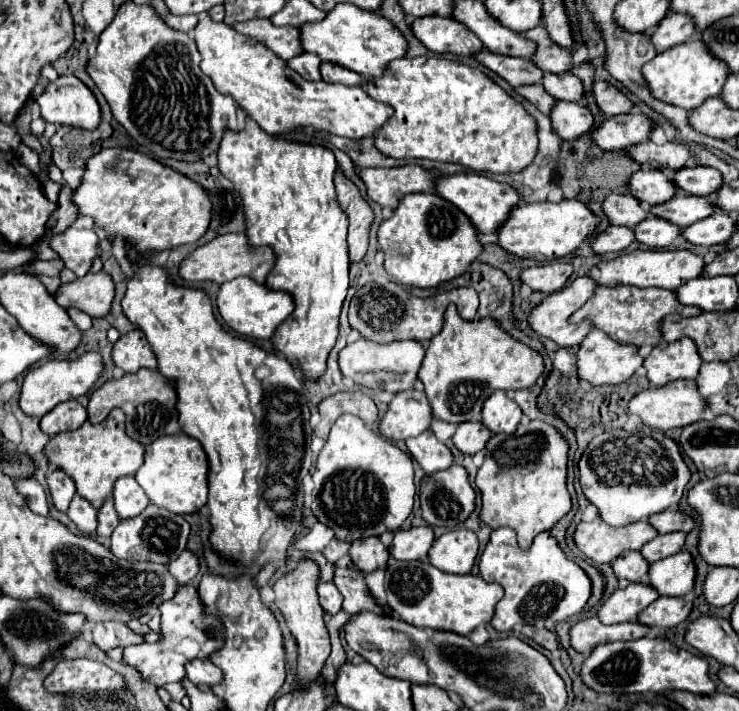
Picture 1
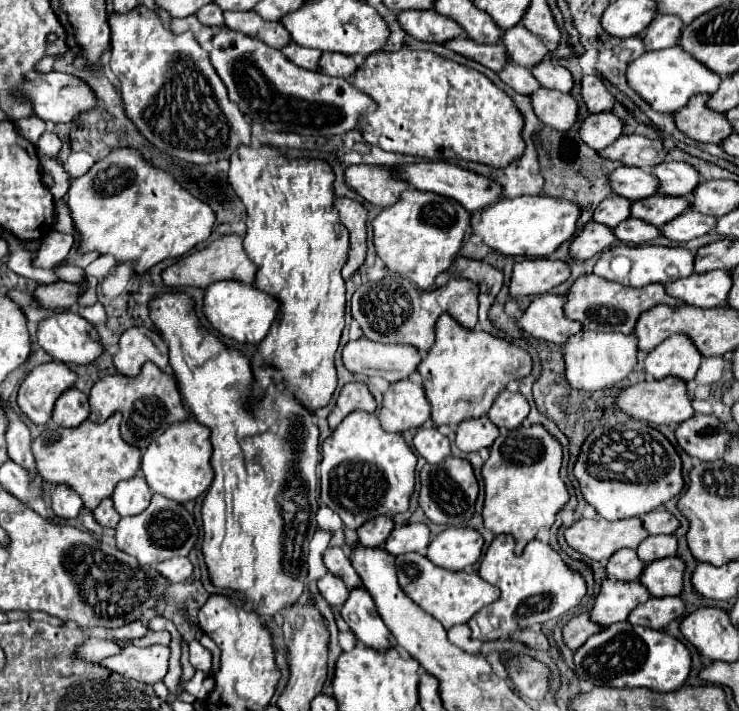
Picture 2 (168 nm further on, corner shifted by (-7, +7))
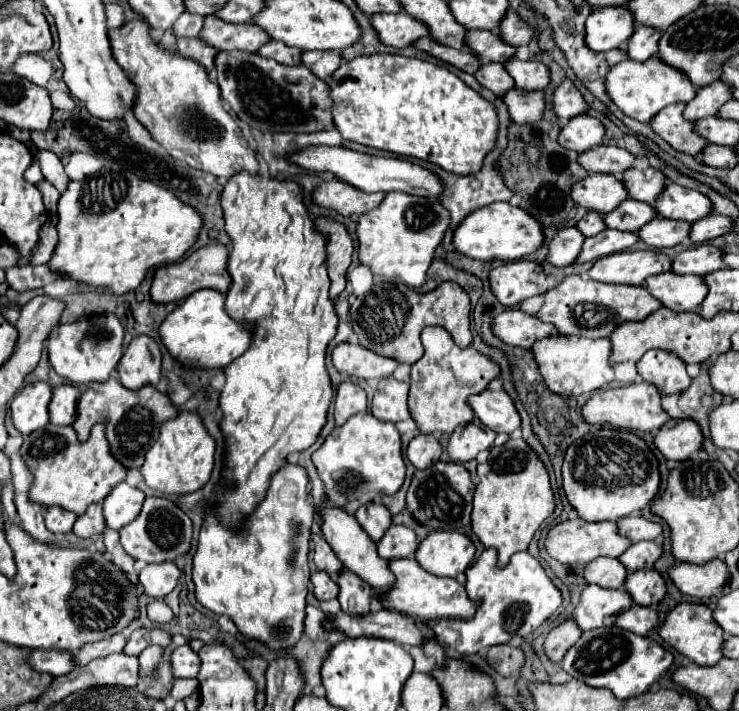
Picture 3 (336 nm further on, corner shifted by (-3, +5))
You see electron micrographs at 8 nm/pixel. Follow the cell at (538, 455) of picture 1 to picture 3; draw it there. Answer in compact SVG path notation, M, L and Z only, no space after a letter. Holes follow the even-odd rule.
M509 439L501 447L493 447L491 455L485 463L477 465L479 485L473 497L473 517L471 527L473 533L481 539L485 547L495 547L499 551L499 567L505 567L513 553L523 551L529 547L535 531L543 525L543 521L555 511L555 495L549 483L549 473L541 461L541 457L523 441L523 439Z

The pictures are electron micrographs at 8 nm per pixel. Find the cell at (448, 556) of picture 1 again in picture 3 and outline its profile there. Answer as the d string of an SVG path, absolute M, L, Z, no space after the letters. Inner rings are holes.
M431 531L415 551L417 563L437 577L457 577L475 555L473 541L457 531Z

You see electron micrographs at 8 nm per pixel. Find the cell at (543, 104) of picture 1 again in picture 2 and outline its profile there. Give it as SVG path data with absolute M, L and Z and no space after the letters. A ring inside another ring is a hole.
M507 63L499 73L499 79L513 87L517 93L523 93L523 95L529 95L533 93L535 89L539 89L539 83L535 81L535 77L531 75L529 69L521 67L521 65L515 65L515 63Z

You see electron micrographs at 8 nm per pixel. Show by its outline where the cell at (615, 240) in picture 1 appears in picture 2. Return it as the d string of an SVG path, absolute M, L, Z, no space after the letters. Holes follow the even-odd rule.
M589 221L571 241L569 245L569 255L573 259L591 259L597 253L617 245L617 239L613 235L613 229L607 225L599 225L595 221Z

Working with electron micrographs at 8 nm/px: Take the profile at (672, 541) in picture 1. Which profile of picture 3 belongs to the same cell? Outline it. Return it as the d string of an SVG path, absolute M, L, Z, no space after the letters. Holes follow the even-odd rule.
M639 541L633 543L621 557L619 561L629 569L651 569L653 563L663 555L663 547L657 541Z

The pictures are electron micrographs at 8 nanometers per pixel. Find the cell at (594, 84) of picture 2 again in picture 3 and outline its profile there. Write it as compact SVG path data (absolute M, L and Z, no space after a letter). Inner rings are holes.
M565 79L553 95L553 109L555 109L557 119L567 121L567 119L573 119L581 113L587 113L589 105L583 99L581 91L575 87L575 83L571 79Z

